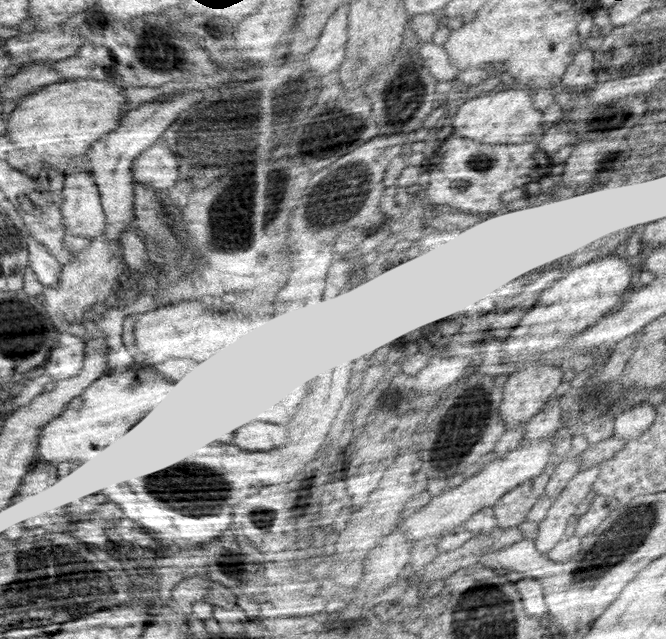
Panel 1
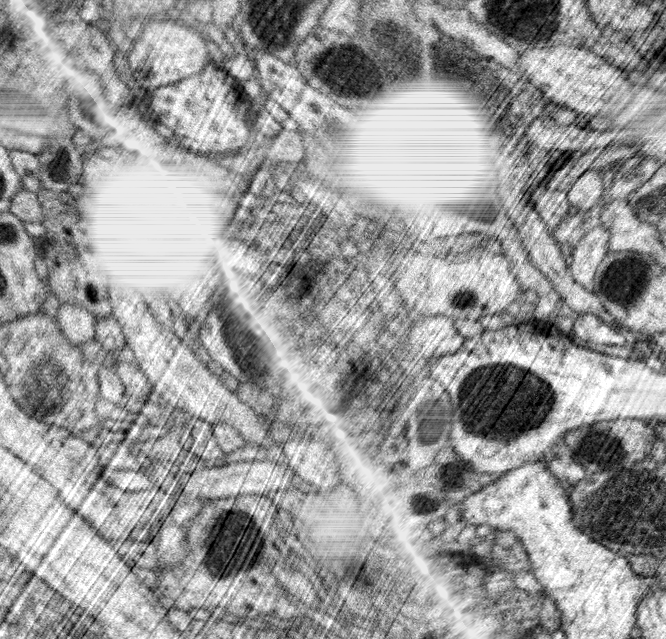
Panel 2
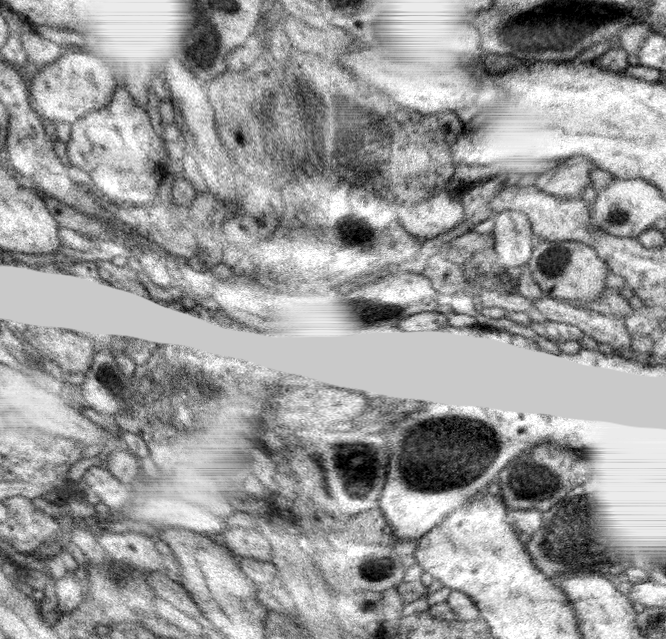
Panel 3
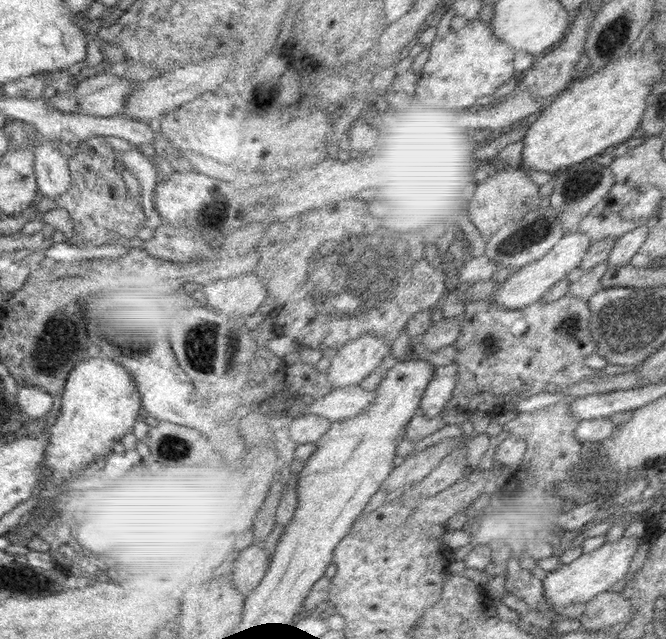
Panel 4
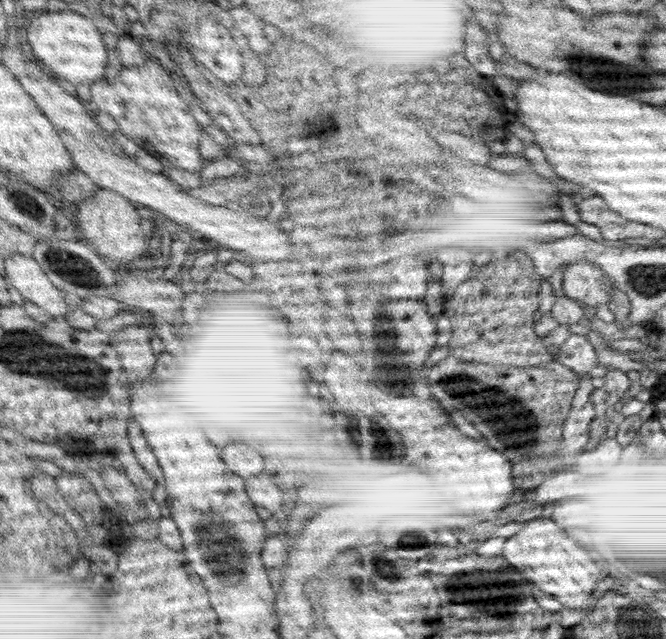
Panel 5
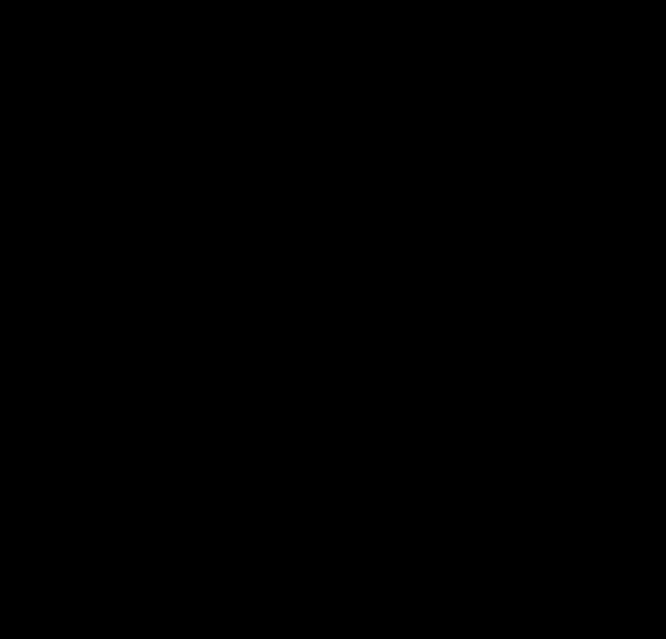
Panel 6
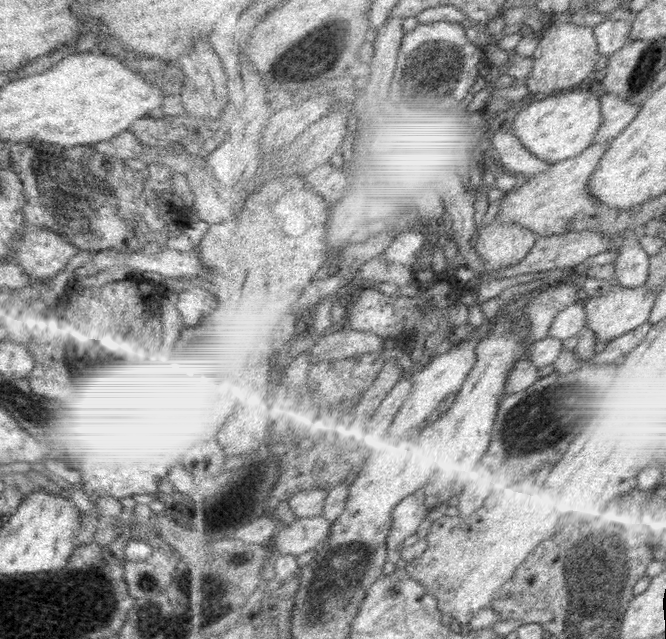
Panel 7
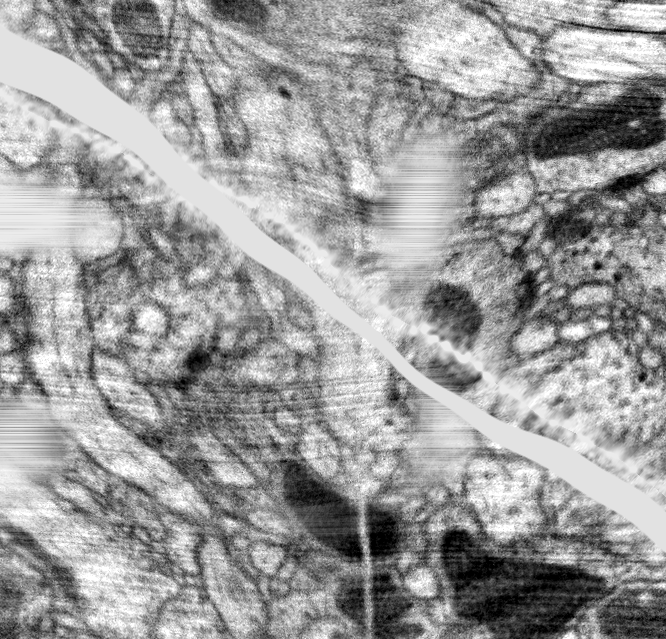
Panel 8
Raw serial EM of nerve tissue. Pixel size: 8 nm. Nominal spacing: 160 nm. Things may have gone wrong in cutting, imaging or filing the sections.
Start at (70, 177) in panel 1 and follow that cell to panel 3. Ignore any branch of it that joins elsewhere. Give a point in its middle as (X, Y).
(515, 242)

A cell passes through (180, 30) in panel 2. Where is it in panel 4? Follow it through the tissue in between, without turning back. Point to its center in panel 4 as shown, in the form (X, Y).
(534, 22)

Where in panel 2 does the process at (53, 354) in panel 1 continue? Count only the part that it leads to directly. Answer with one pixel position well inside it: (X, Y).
(592, 329)

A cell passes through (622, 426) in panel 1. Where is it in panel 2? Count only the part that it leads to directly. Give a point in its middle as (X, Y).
(80, 329)

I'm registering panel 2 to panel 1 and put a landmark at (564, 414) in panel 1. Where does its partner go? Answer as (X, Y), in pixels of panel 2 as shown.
(156, 329)

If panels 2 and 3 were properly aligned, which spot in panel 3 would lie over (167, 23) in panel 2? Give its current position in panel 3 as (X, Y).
(88, 55)

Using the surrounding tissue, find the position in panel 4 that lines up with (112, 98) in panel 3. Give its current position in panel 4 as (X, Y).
(473, 26)

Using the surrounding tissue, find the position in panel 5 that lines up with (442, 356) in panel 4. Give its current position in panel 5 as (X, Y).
(142, 399)

